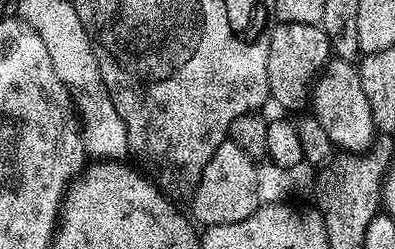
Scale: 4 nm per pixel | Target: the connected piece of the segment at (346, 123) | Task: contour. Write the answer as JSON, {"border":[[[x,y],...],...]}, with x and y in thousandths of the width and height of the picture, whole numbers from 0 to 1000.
{"border":[[[830,237],[792,337],[792,462],[823,506],[841,582],[868,610],[924,610],[939,586],[952,526],[937,470],[934,406],[914,361],[909,277],[886,241]]]}

